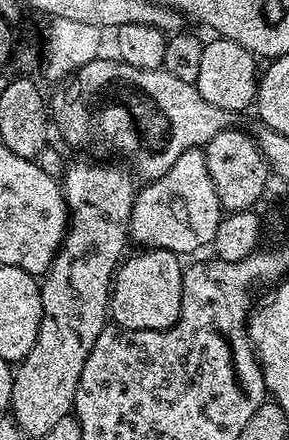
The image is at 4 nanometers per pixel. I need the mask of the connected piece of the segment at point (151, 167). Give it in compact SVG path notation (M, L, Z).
M117 57L90 60L55 87L58 88L55 89L54 96L49 96L48 99L48 115L53 126L54 123L58 126L63 141L78 151L99 151L102 154L99 156L102 157L123 155L127 159L125 162L129 170L139 180L142 178L142 181L164 177L164 173L168 173L168 169L176 165L180 153L205 148L206 143L216 137L216 133L231 130L237 124L234 122L240 119L239 112L216 109L216 105L204 101L195 84L179 81L177 77L172 77L172 73L164 70L135 69Z

